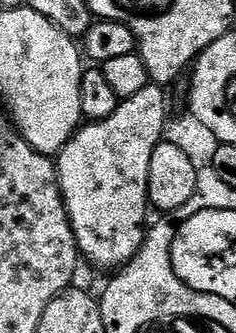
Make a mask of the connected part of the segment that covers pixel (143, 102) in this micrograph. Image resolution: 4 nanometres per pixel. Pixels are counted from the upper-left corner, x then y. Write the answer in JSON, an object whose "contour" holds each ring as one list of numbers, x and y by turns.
{"contour":[[157,85,140,89,136,97,121,100,112,117,79,126,56,156,58,184,62,190,62,200,70,218,74,239,78,242,81,258,85,262,87,259,94,267,125,267,136,257,146,239,146,211,148,212,150,201,148,165,152,165,152,153,165,136,162,134,166,131,166,94]]}

